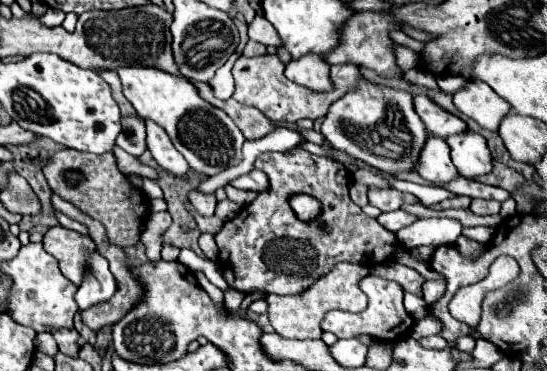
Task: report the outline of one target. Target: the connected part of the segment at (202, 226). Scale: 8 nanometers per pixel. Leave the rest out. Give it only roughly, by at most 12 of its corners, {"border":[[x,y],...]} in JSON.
{"border":[[188,203],[201,233],[217,233],[223,222],[217,216],[203,217]]}

